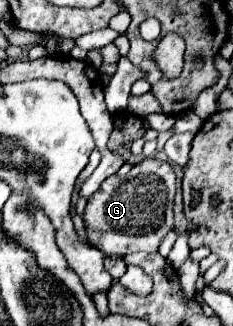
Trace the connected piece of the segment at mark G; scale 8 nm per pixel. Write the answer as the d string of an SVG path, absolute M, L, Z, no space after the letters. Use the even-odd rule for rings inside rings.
M145 158L135 164L127 176L109 176L99 192L91 196L85 208L85 228L91 246L97 246L109 256L131 252L157 252L163 238L175 230L173 220L175 170L171 164Z

